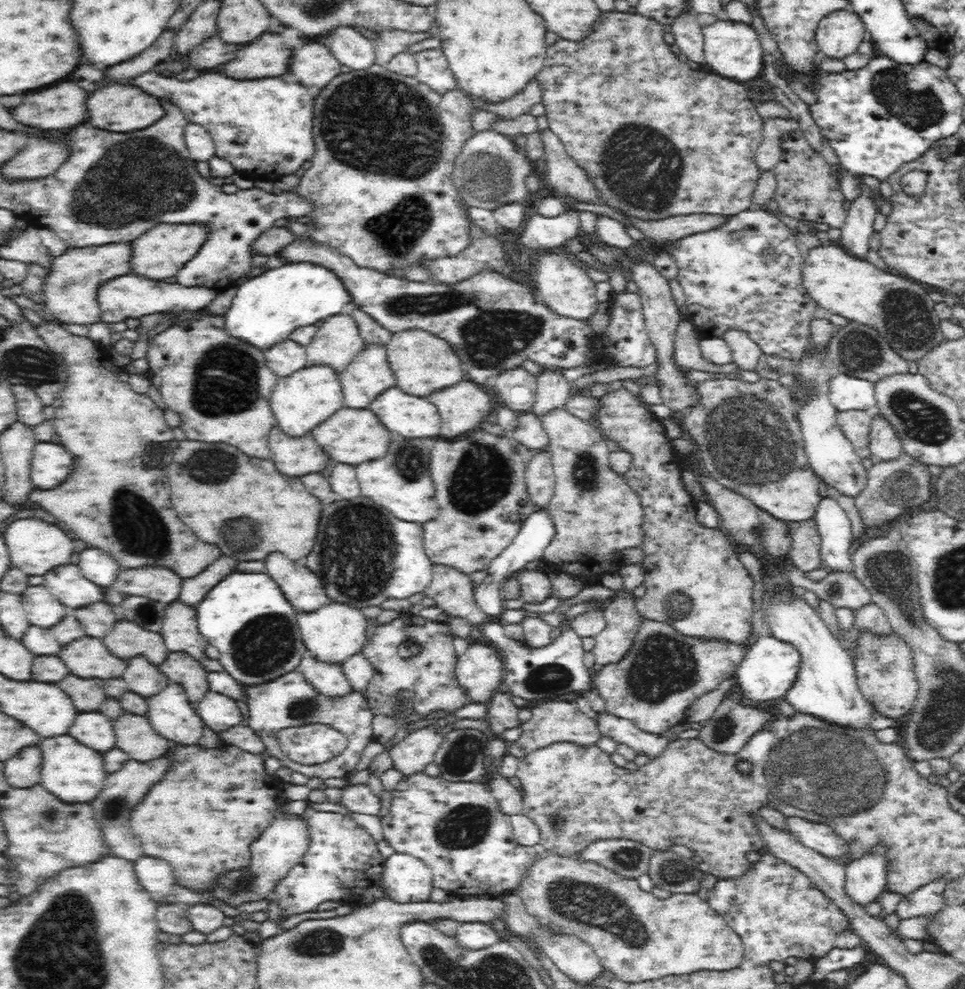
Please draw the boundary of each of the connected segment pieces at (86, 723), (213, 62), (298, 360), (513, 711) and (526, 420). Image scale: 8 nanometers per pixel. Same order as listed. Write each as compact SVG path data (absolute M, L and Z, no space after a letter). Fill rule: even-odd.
M98 712L78 714L76 722L70 726L70 736L82 746L88 746L100 754L114 748L112 722Z
M211 36L189 52L189 62L196 70L206 70L206 68L216 68L218 64L234 60L238 54L238 44L224 44L220 36Z
M292 339L285 340L263 353L268 366L278 377L289 377L306 368L305 346Z
M498 690L492 702L487 705L486 721L489 735L501 738L502 732L506 730L518 732L521 726L518 718L520 708L512 700L514 695L510 690L508 692Z
M533 412L520 414L516 428L510 431L508 436L534 454L547 451L549 447L546 431L542 428L540 418Z

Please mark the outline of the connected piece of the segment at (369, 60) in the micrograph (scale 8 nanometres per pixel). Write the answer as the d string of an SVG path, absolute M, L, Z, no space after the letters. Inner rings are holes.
M338 26L324 37L324 45L341 65L352 70L362 70L374 64L372 40L364 37L350 26Z

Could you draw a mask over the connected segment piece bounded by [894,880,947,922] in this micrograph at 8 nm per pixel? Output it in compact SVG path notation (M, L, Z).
M936 880L932 884L922 886L918 892L910 894L906 900L901 900L894 911L900 922L921 915L937 915L945 910L947 902L942 896L946 883L944 880Z

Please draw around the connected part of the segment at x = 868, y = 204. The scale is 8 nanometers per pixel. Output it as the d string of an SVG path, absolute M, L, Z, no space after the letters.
M866 186L865 192L867 192L866 197L851 204L844 225L840 228L842 236L839 240L840 244L845 246L844 250L847 253L864 262L868 260L870 239L875 232L873 229L874 218L878 209L875 200L868 198L874 193Z

